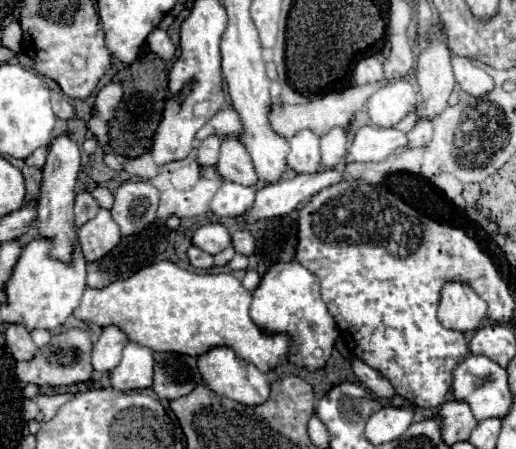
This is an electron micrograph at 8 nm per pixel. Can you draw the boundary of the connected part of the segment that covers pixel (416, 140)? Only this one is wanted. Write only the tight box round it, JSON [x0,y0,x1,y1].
[408,118,432,148]

